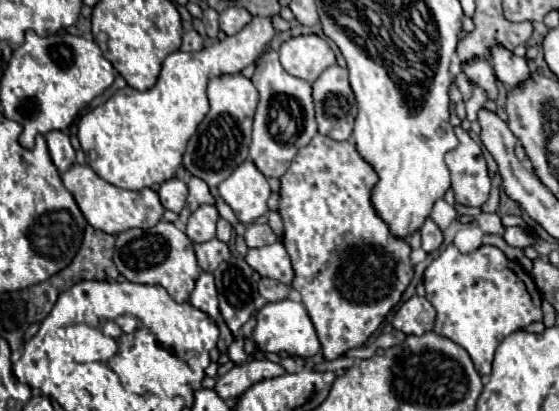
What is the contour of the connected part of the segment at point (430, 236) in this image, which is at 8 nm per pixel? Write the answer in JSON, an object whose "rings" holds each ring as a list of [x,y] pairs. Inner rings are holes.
{"rings":[[[427,218],[425,224],[421,226],[421,240],[425,252],[433,252],[443,244],[443,232],[437,228],[437,224],[431,218]]]}

